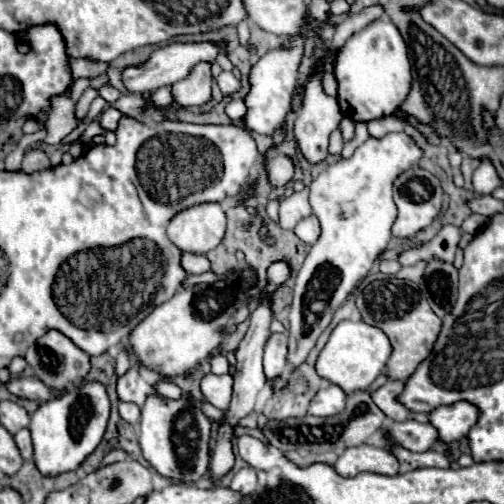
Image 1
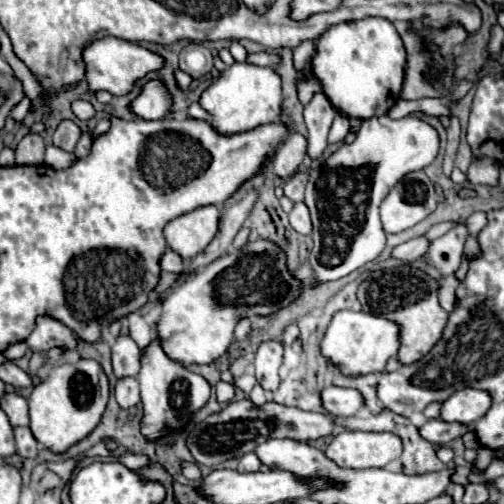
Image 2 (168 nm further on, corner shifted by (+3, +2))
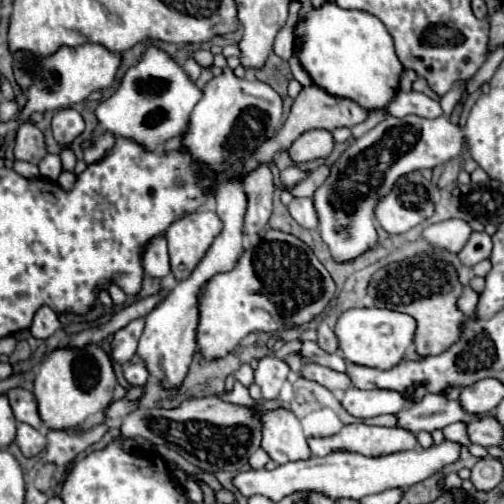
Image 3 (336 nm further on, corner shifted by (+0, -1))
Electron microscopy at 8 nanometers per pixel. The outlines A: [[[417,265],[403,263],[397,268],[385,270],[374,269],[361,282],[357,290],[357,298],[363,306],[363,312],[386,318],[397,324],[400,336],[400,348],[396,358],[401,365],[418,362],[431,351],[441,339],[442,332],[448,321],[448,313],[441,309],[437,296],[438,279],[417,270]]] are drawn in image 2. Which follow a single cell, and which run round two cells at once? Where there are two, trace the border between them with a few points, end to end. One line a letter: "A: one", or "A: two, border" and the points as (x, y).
A: one

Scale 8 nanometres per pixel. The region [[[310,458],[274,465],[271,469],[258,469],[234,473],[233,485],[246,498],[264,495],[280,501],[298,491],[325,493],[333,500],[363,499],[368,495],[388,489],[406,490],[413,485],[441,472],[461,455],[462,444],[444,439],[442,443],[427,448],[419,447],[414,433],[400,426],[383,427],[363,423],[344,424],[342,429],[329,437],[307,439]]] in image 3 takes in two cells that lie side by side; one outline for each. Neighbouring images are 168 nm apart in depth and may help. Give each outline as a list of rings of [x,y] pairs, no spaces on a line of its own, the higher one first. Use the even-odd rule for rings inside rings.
[[[365,422],[344,424],[334,435],[310,437],[307,442],[311,455],[317,457],[324,457],[336,450],[360,453],[366,457],[380,457],[419,447],[415,434],[407,429],[400,426],[374,426]]]
[[[444,439],[442,443],[427,448],[417,447],[408,451],[384,454],[380,457],[366,457],[360,453],[336,450],[324,457],[311,455],[310,458],[274,465],[271,469],[258,469],[234,473],[233,485],[246,498],[252,495],[264,495],[272,501],[280,501],[286,495],[298,491],[316,491],[325,493],[333,500],[350,498],[363,499],[368,495],[381,493],[388,489],[406,490],[413,485],[441,472],[451,463],[456,463],[461,455],[462,444]]]

